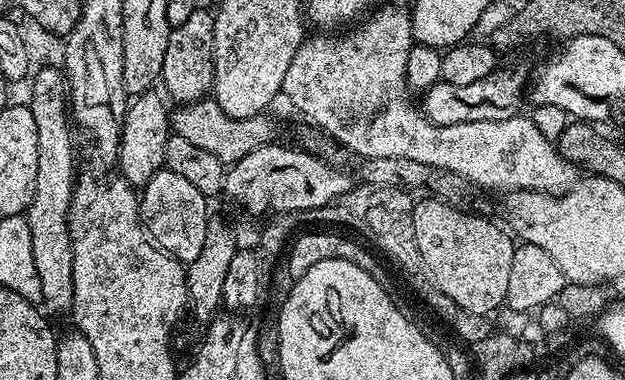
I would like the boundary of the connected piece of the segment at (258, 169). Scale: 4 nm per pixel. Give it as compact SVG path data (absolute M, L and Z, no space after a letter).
M271 141L260 149L252 149L248 157L244 157L227 170L225 198L239 203L250 215L262 215L265 211L316 213L350 191L352 180L342 172L341 166L327 163L325 159L313 155L310 151L295 147L281 147L278 141Z

